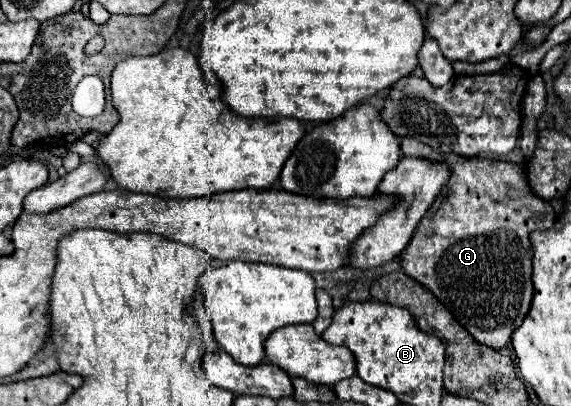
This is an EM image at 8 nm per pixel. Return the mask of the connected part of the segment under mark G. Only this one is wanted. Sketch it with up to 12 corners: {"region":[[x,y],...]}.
{"region":[[445,162],[401,252],[483,346],[505,348],[533,298],[533,230],[555,224],[511,162]]}

